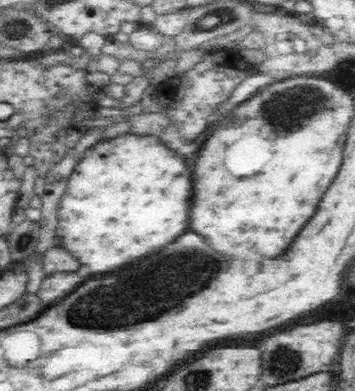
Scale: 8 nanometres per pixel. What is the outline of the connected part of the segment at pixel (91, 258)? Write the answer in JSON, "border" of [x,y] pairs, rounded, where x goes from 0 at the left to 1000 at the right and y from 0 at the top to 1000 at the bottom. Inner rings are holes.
{"border":[[[341,335],[282,345],[273,355],[248,368],[248,384],[237,391],[237,404],[211,427],[211,437],[189,453],[189,478],[183,499],[172,504],[172,519],[163,522],[163,583],[161,601],[172,606],[177,632],[234,678],[245,678],[256,688],[256,698],[301,698],[301,693],[324,693],[341,678],[358,673],[380,673],[425,647],[454,642],[465,627],[487,621],[504,601],[518,601],[532,586],[532,524],[538,524],[538,437],[527,427],[527,417],[515,407],[504,407],[482,381],[470,381],[448,355],[437,348],[380,348],[375,343],[346,343]]]}

